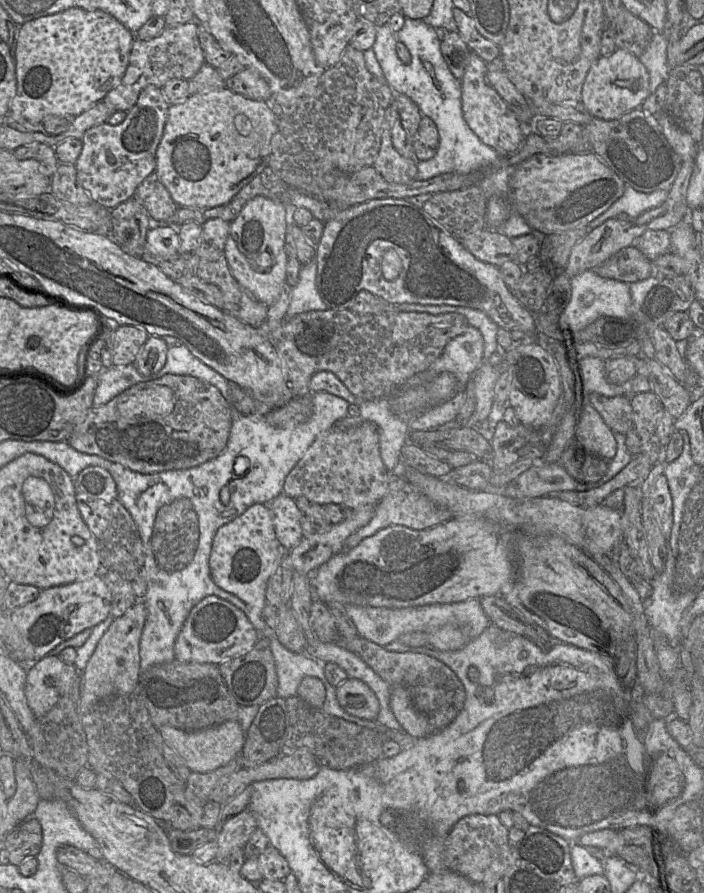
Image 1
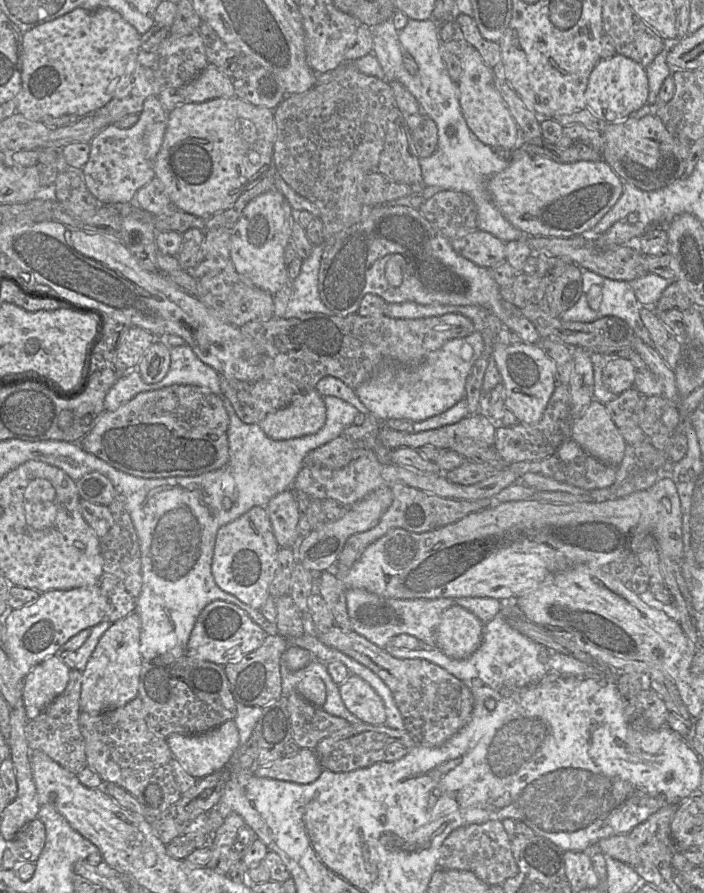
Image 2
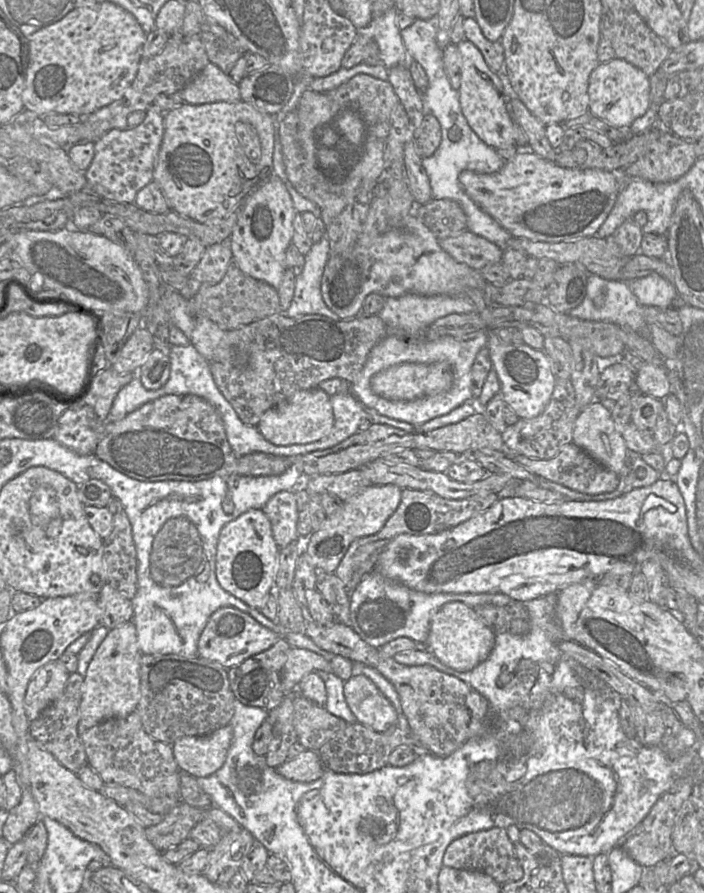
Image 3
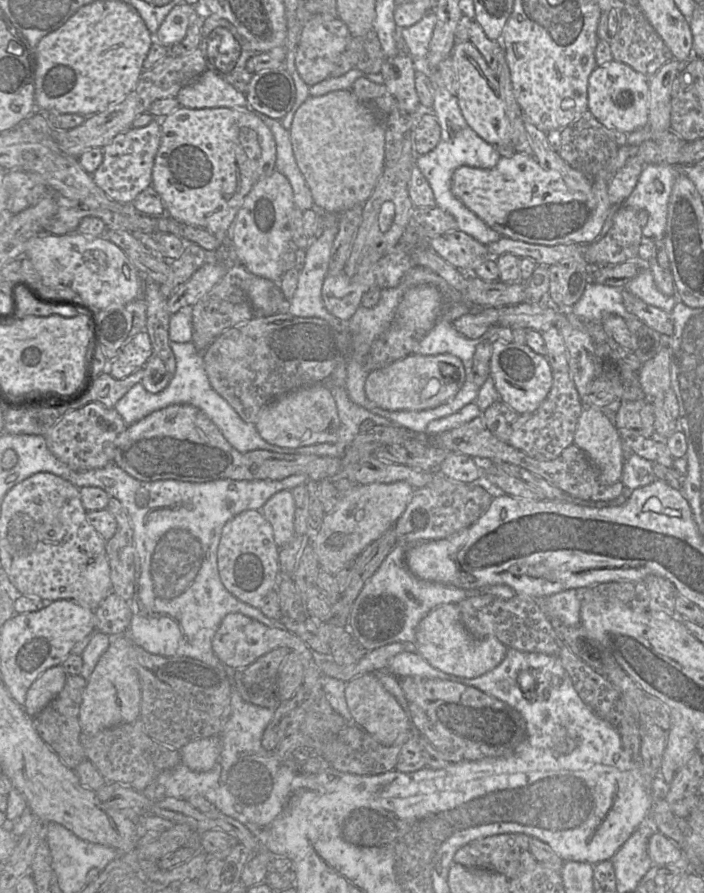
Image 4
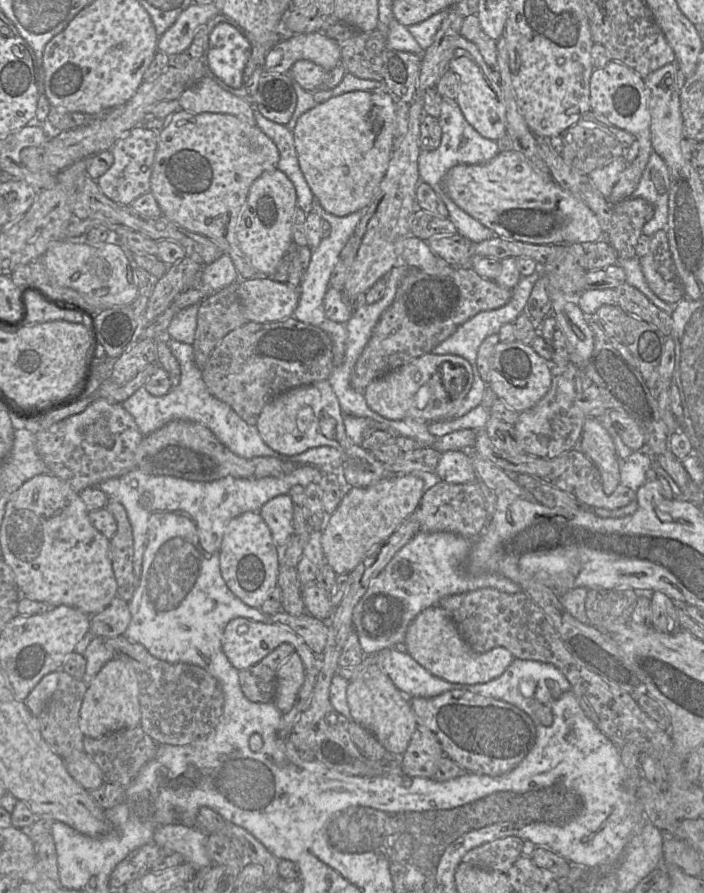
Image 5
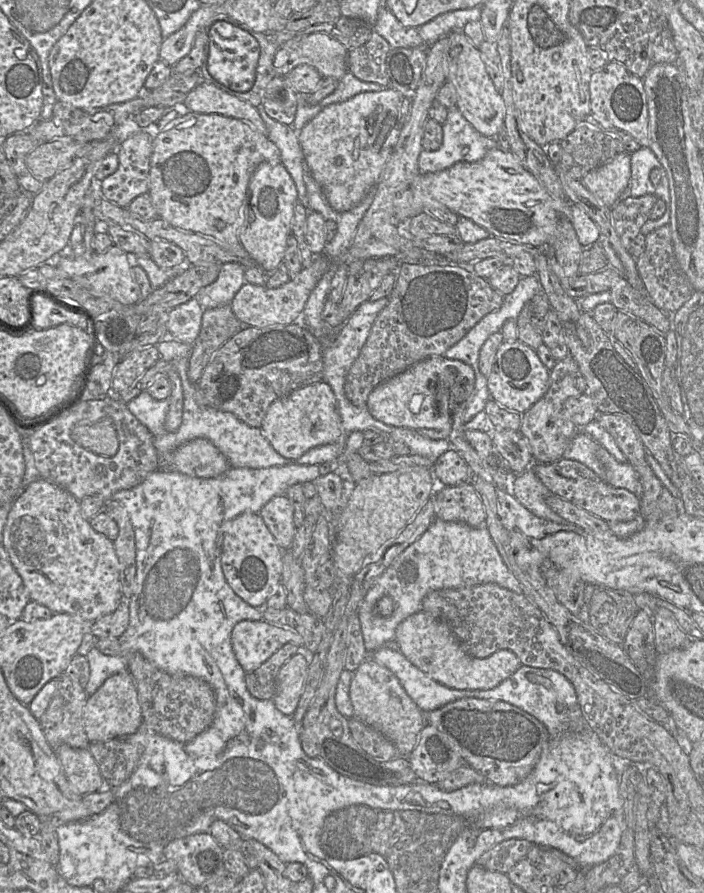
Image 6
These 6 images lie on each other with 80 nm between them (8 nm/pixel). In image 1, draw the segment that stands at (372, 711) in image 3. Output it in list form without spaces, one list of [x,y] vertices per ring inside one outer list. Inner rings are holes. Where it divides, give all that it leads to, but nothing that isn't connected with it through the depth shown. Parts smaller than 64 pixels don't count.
[[[347,678],[335,688],[337,700],[348,714],[361,719],[376,720],[380,710],[379,700],[366,683]]]

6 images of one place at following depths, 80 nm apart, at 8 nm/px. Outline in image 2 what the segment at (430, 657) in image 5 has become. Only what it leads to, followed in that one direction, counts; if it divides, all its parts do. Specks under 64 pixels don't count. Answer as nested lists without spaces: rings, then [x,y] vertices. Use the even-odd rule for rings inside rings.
[[[455,605],[445,610],[437,630],[437,648],[453,659],[464,659],[481,644],[484,624],[467,609]]]

